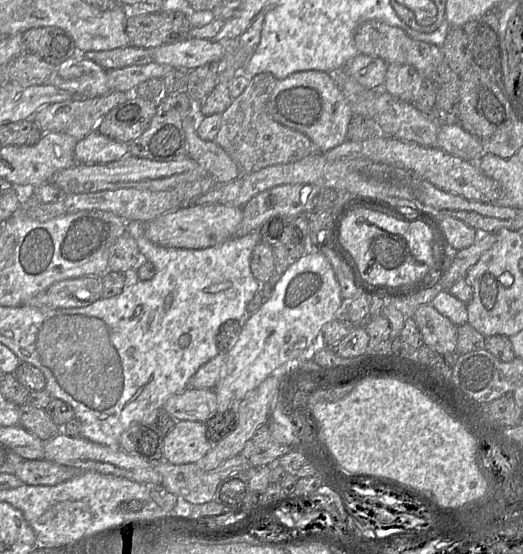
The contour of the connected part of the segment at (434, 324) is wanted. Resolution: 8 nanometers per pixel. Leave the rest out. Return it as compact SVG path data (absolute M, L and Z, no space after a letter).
M431 304L420 305L413 318L422 335L423 344L438 354L451 354L456 351L457 327L441 315Z

